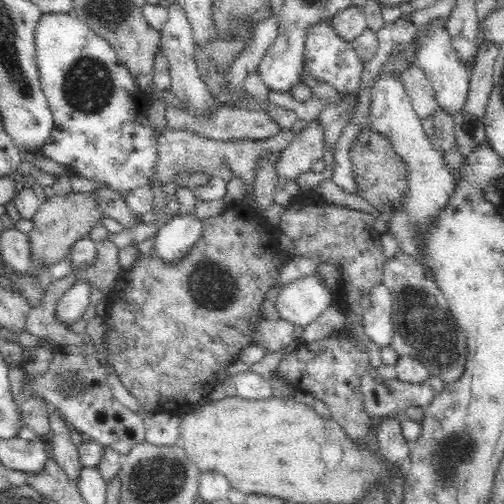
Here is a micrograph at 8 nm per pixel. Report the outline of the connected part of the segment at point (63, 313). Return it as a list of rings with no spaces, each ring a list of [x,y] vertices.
[[[84,278],[76,279],[68,290],[57,301],[55,316],[57,320],[69,327],[76,323],[89,306],[91,288],[94,284]]]

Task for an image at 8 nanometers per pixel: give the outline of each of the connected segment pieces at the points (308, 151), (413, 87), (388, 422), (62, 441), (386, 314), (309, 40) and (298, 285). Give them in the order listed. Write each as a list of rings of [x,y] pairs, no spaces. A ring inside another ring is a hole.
[[[310,121],[296,134],[294,140],[277,154],[274,162],[276,186],[280,182],[296,182],[300,174],[317,168],[315,164],[322,159],[322,125]]]
[[[412,64],[411,67],[401,72],[401,77],[416,114],[422,120],[434,116],[439,104],[436,101],[435,91],[424,75],[424,71],[418,65]]]
[[[384,419],[378,426],[378,444],[381,457],[384,457],[391,466],[405,468],[409,461],[411,445],[402,435],[401,424],[393,419]]]
[[[52,407],[49,409],[49,426],[50,434],[46,440],[52,458],[58,468],[68,474],[68,478],[75,483],[84,468],[79,462],[78,446],[72,441],[71,428],[64,423],[57,409]]]
[[[382,282],[369,290],[370,305],[363,310],[363,329],[372,342],[380,348],[392,342],[394,327],[392,322],[393,298],[388,287]]]
[[[322,20],[310,28],[305,38],[305,68],[309,70],[311,78],[330,84],[344,95],[357,94],[359,76],[364,67],[364,62],[358,59],[353,43],[338,37],[331,21]]]
[[[304,276],[284,286],[278,294],[275,308],[278,319],[304,328],[312,324],[331,305],[332,290],[314,276]]]

